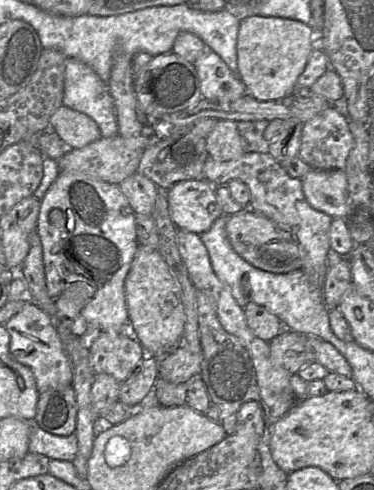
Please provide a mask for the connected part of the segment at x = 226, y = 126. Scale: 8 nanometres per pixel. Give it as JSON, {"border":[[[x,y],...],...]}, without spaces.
{"border":[[[222,119],[206,136],[206,150],[213,160],[227,162],[248,153],[248,146],[239,134],[237,123]]]}

